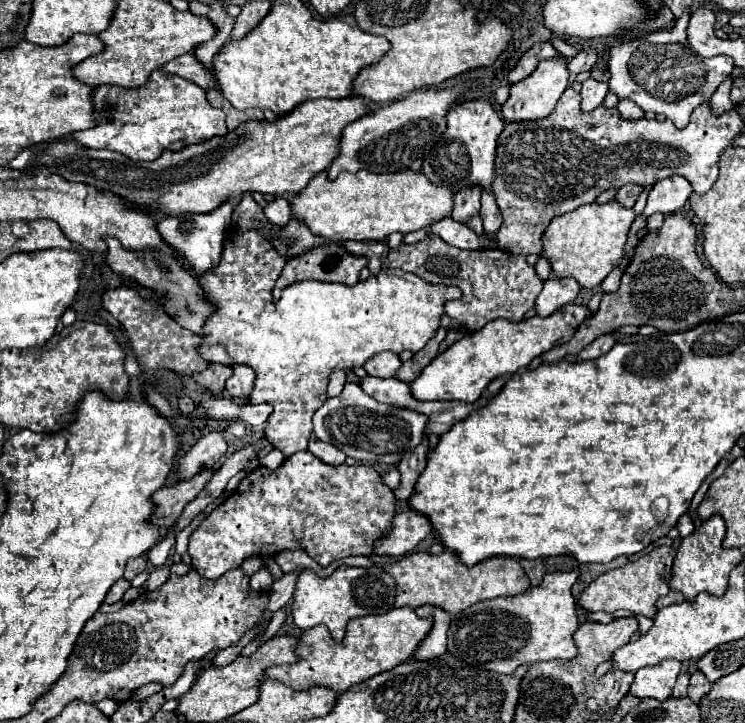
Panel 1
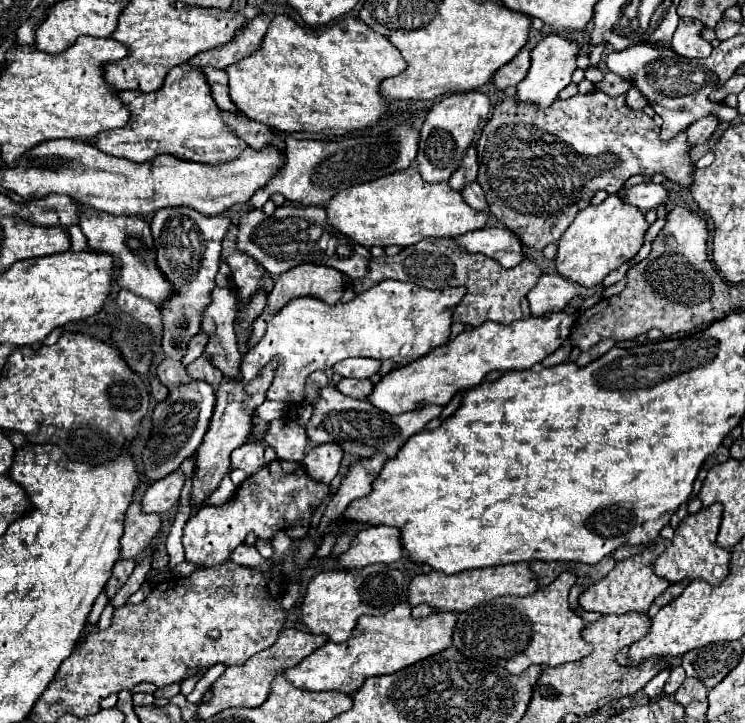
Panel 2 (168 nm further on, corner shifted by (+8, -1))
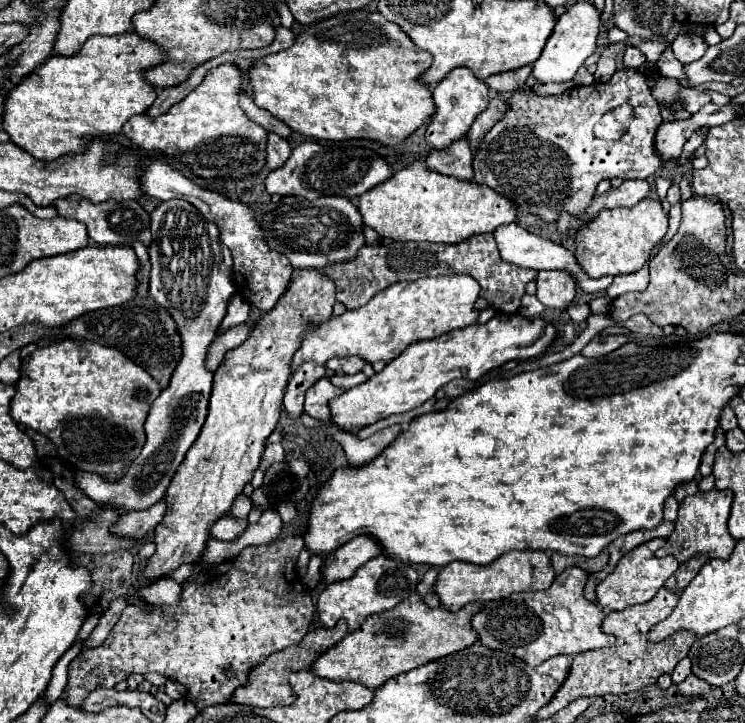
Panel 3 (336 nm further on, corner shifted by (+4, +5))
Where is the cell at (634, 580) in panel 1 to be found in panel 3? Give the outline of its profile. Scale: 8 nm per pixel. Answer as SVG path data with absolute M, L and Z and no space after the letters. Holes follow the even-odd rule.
M643 544L643 546L637 546L635 550L627 552L615 572L611 572L603 582L599 582L597 586L597 600L601 606L607 606L609 610L623 610L627 606L633 606L633 604L643 604L647 600L651 600L657 590L665 584L665 580L677 570L679 562L675 562L673 556L665 556L665 558L657 558L653 554L653 550L649 548L649 544Z

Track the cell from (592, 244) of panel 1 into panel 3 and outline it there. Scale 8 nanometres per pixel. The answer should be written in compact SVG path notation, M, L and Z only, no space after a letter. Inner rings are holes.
M643 198L633 208L615 208L615 210L603 210L599 212L599 218L595 222L589 222L575 238L575 254L581 268L591 278L601 276L619 276L619 274L631 274L645 266L645 262L651 256L651 250L661 242L661 238L667 234L667 220L663 206L659 200Z

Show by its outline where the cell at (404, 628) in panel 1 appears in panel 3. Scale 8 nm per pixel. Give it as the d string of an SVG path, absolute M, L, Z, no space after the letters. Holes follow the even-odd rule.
M415 592L389 612L379 612L367 618L359 630L347 634L347 638L343 638L339 646L327 650L327 654L323 654L323 658L319 658L315 666L311 666L311 672L327 680L353 680L369 688L381 688L387 680L407 670L419 668L473 646L479 636L471 626L471 618L479 610L481 606L475 602L463 606L463 610L455 614L441 606L429 608Z

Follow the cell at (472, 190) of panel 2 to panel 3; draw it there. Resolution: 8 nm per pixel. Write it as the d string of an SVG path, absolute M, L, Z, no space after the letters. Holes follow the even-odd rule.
M461 136L445 150L429 150L425 164L429 170L437 170L439 174L455 176L459 180L473 180L471 158L473 152L469 140L467 136Z

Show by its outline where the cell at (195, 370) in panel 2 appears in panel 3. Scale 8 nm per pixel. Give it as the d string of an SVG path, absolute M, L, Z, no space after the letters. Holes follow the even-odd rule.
M239 324L239 326L233 326L233 328L225 330L223 334L219 334L215 338L215 342L211 344L211 350L209 350L209 356L207 356L207 368L211 372L215 372L221 366L225 354L229 350L233 350L235 346L239 346L241 342L245 342L249 332L251 332L249 324Z

